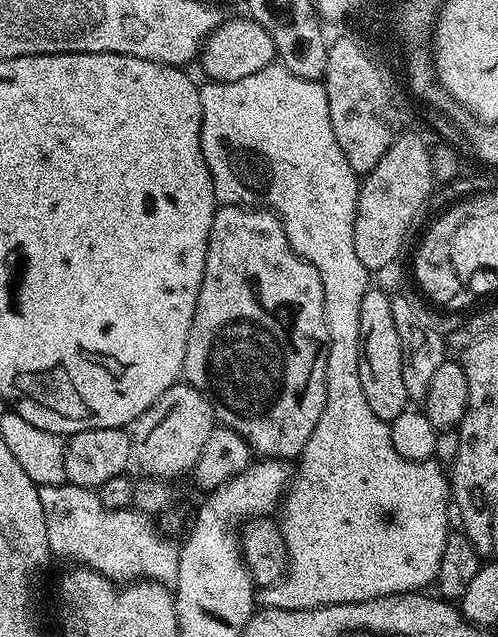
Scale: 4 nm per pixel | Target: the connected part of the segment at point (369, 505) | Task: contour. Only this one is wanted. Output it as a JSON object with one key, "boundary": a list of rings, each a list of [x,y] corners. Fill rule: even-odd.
{"boundary":[[[279,61],[270,63],[257,73],[249,73],[249,77],[241,77],[241,81],[217,83],[207,81],[202,84],[199,92],[203,124],[201,125],[201,149],[205,153],[205,161],[209,165],[209,173],[213,181],[216,204],[224,207],[242,207],[244,209],[266,209],[274,211],[283,222],[287,244],[305,261],[309,261],[317,269],[325,289],[325,317],[327,318],[327,400],[321,417],[317,417],[317,429],[309,437],[297,470],[281,500],[283,519],[278,520],[279,528],[285,537],[287,550],[287,573],[272,587],[264,587],[258,592],[257,603],[260,608],[276,607],[277,609],[309,609],[324,607],[330,603],[352,603],[353,601],[369,601],[373,597],[386,595],[405,595],[427,589],[436,582],[441,565],[441,553],[445,549],[445,541],[449,534],[447,527],[447,507],[449,511],[449,475],[444,464],[434,458],[413,461],[397,453],[393,447],[391,424],[388,420],[377,417],[373,409],[369,409],[369,401],[365,401],[365,389],[361,389],[361,373],[359,372],[359,338],[361,337],[361,301],[369,290],[369,273],[365,265],[361,265],[357,257],[357,249],[353,247],[355,236],[355,218],[357,217],[357,201],[359,200],[360,176],[345,161],[345,153],[341,153],[341,145],[337,145],[337,137],[333,137],[333,125],[329,122],[329,101],[327,90],[322,82],[303,80],[294,76]]]}

